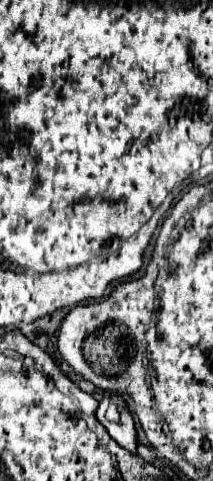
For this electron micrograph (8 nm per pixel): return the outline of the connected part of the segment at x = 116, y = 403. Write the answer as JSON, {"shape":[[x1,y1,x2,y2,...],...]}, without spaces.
{"shape":[[117,396,101,400,97,408,97,420,107,428,109,436,119,446,123,446,131,454,137,454,137,430,129,410,123,404,125,402]]}

